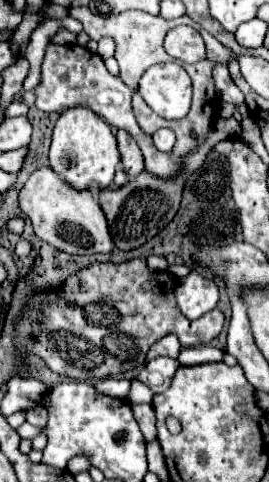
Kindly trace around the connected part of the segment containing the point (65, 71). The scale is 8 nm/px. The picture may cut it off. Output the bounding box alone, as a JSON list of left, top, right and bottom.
[33,44,181,178]

